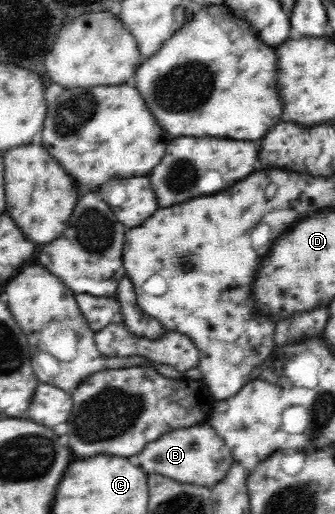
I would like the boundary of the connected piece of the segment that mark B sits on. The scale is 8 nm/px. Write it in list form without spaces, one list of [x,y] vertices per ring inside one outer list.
[[[210,424],[192,425],[166,432],[146,444],[138,454],[135,454],[135,458],[145,469],[146,475],[158,473],[176,481],[208,488],[212,488],[218,481],[223,480],[224,473],[230,468],[233,460],[225,440],[222,440]]]

